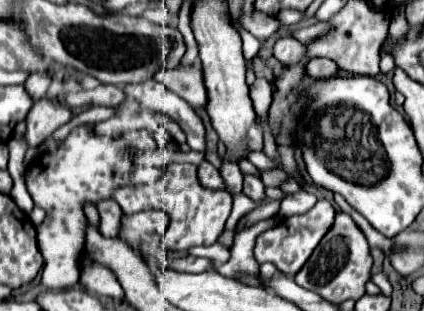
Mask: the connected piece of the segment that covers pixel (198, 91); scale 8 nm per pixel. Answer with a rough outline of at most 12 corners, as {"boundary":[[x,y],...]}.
{"boundary":[[198,66],[162,68],[154,78],[192,108],[208,96]]}

